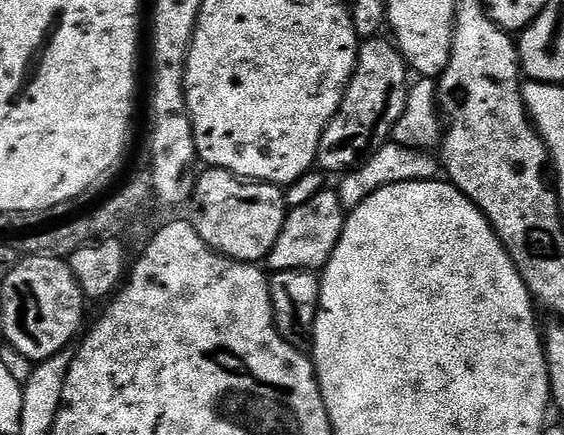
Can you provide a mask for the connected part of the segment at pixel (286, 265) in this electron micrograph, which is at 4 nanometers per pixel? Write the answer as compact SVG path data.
M324 187L308 203L290 209L286 222L280 231L280 239L276 239L276 247L272 247L268 265L274 273L280 271L321 271L326 268L328 259L332 259L332 251L336 251L336 243L340 243L342 229L346 225L347 210L343 209L337 192L333 188Z

